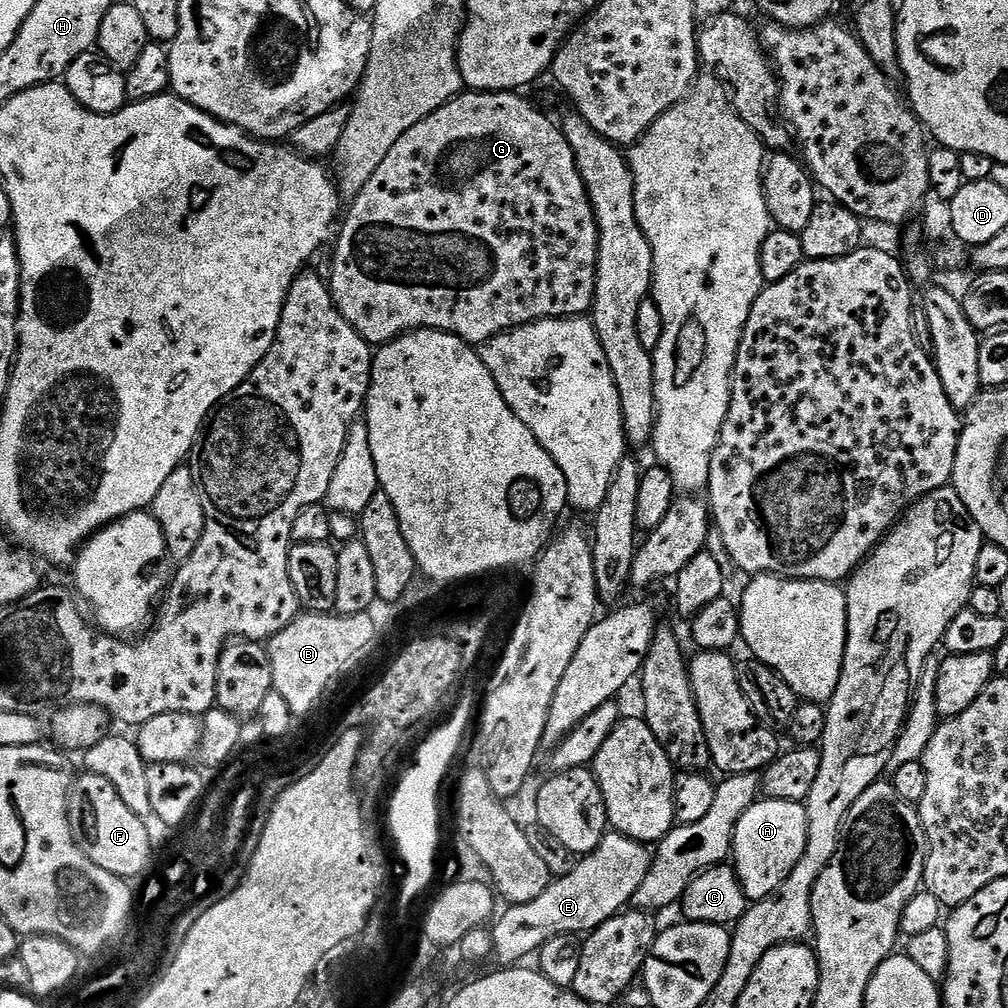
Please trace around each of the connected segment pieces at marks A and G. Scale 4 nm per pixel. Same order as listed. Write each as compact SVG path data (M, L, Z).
M757 799L755 804L738 818L738 826L732 835L731 863L736 877L749 901L764 900L794 870L804 856L808 841L808 809L801 802L789 800Z
M471 90L461 92L459 96L446 102L446 106L442 106L438 110L434 110L434 114L422 118L422 122L418 122L418 126L410 126L410 130L406 130L406 134L402 134L402 138L398 138L398 142L394 142L393 148L388 151L386 158L382 161L382 166L378 166L378 170L374 170L374 178L370 178L370 182L366 182L366 186L362 186L362 190L356 195L355 200L351 201L349 208L352 209L349 210L348 217L346 217L346 212L343 217L343 220L345 219L344 225L342 225L342 220L338 228L338 235L335 237L337 240L336 249L332 252L332 276L329 275L327 281L328 288L332 291L332 297L336 303L336 309L340 311L342 318L346 318L346 322L350 322L350 326L354 326L354 330L358 330L360 337L367 340L369 344L379 346L396 339L397 336L403 336L406 332L414 332L418 328L433 328L439 332L454 334L465 340L467 344L479 346L498 334L535 320L560 320L563 316L584 316L591 313L594 302L594 286L596 285L596 267L598 266L598 228L592 203L588 197L586 186L578 174L574 150L570 150L570 142L566 142L561 125L557 121L555 124L546 113L539 112L530 101L523 100L520 96L523 95L516 92L474 92Z

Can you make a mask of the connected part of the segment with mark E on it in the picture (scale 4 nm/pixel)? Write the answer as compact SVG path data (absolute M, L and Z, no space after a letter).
M609 831L593 852L577 859L566 875L555 877L534 902L505 907L495 917L490 928L495 963L500 966L523 965L527 961L524 959L535 957L550 938L587 934L602 926L611 916L631 905L632 896L638 886L642 886L642 878L646 878L646 870L651 864L652 856L645 845L620 832Z

